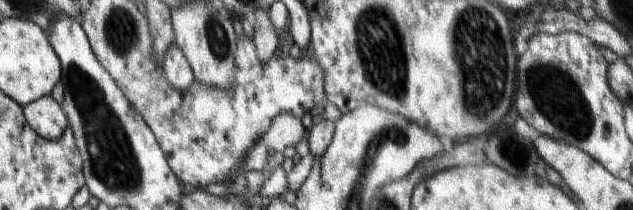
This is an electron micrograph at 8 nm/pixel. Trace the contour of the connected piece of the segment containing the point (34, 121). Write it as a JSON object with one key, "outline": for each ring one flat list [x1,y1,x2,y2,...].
{"outline":[[51,95,26,104,23,112,30,127,47,140,60,139,69,125,61,105]]}

